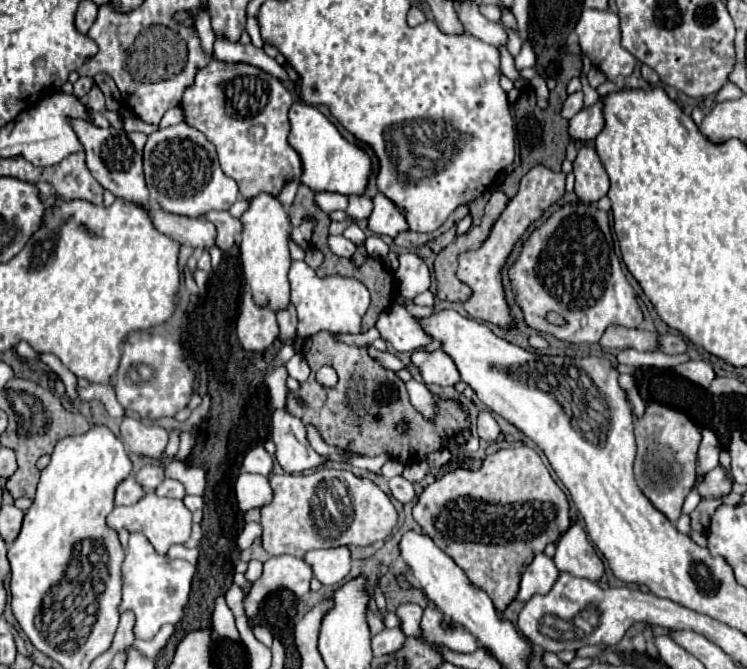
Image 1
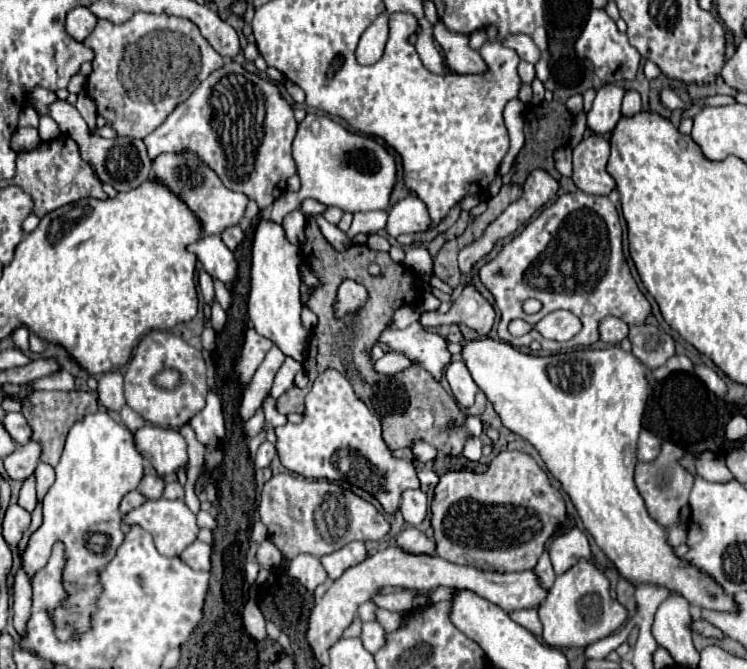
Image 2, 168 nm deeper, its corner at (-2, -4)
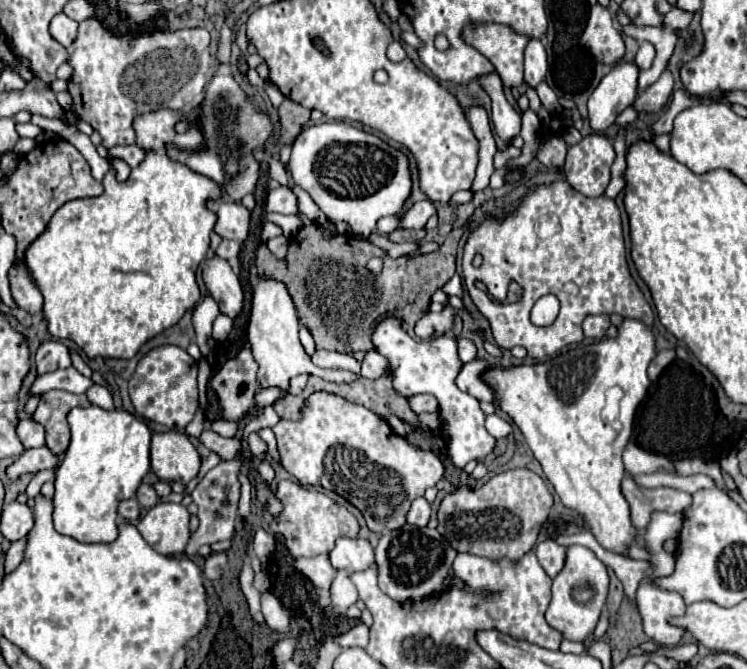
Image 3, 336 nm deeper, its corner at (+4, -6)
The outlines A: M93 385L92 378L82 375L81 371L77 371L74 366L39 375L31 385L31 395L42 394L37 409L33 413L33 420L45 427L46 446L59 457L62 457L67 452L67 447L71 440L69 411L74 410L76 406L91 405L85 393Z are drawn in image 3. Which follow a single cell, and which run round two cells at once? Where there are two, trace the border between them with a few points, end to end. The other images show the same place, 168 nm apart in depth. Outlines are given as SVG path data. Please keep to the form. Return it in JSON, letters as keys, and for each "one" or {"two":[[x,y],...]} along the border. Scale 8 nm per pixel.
{"A":{"two":[[42,394],[53,388],[84,394]]}}

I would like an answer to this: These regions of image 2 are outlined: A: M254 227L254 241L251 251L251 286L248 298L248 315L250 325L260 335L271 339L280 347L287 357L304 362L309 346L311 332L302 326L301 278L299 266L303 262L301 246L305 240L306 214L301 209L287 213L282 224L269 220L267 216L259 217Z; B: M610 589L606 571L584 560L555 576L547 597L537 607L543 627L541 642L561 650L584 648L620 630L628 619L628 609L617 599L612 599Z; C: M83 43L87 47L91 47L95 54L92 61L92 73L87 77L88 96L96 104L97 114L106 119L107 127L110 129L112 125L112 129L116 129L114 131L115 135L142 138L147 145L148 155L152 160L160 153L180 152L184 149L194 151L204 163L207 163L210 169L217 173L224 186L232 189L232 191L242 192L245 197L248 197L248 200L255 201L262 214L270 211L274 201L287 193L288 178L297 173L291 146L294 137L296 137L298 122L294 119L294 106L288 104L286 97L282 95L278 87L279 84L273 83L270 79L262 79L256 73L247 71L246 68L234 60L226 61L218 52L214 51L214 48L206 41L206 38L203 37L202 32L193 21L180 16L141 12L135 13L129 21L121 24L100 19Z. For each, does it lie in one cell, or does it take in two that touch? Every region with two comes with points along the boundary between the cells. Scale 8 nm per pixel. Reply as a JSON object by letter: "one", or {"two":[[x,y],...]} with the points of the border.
{"A":{"two":[[282,224],[287,239],[300,248]]},"B":"one","C":{"two":[[226,61],[220,68],[213,70],[143,139]]}}

